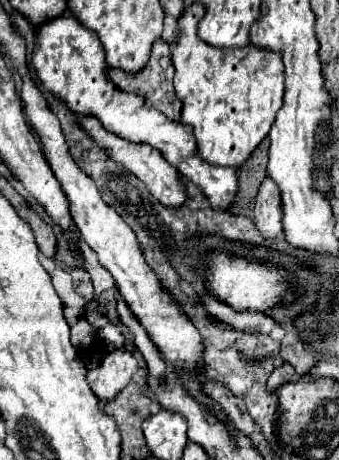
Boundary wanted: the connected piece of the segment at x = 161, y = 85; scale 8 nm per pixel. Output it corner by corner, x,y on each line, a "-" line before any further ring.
157,38
153,44
153,52
151,58
147,62
147,66
135,74
127,74
125,70
119,68
111,68
109,70
111,80
115,82
115,86
119,86
121,90
127,92
135,92
135,94
145,94
145,102
147,106
157,108
159,112
163,112
167,118
171,120
179,120
181,118
181,100
175,96
173,92
173,62
171,62
171,46
163,40

